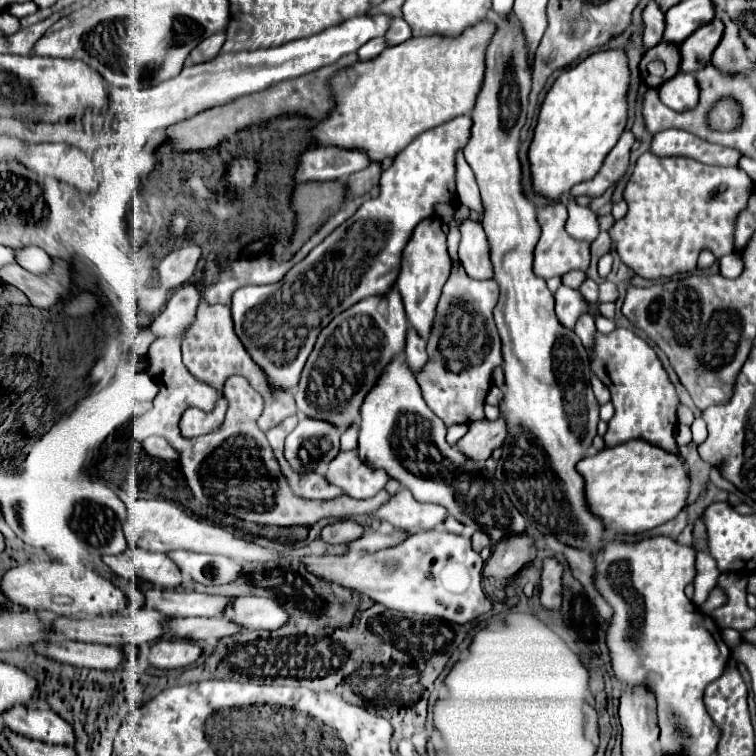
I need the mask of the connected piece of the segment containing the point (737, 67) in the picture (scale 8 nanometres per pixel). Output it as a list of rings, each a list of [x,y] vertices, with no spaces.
[[[714,5],[714,9],[716,9],[716,15],[720,17],[720,21],[724,23],[724,35],[722,35],[722,41],[718,43],[718,47],[714,49],[712,63],[718,69],[722,69],[724,73],[744,73],[744,71],[752,69],[754,61],[748,59],[748,55],[746,55],[746,47],[740,39],[738,25],[734,25],[728,15],[718,13],[720,5]]]

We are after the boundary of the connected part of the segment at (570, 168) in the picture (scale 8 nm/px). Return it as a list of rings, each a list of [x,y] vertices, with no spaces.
[[[620,49],[594,53],[554,81],[542,103],[528,149],[530,179],[536,195],[558,201],[574,185],[592,179],[600,171],[604,157],[626,127],[628,81],[628,59]]]

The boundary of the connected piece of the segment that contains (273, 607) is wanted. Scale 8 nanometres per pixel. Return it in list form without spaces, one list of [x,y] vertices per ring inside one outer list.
[[[238,597],[222,613],[242,629],[274,631],[286,623],[286,611],[268,597]]]

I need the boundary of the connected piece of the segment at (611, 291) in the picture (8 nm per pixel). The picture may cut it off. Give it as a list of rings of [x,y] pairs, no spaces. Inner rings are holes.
[[[604,281],[604,283],[600,283],[600,287],[598,287],[598,303],[616,301],[616,299],[618,299],[616,285],[614,285],[614,283],[610,283],[610,281]]]

